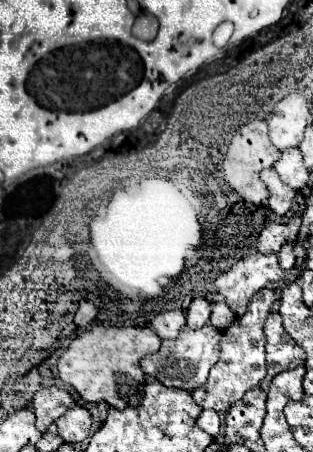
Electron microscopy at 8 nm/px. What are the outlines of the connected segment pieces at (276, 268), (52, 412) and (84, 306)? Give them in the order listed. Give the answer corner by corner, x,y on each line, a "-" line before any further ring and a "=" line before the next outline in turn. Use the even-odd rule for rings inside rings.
256,251
236,261
236,265
228,273
222,273
216,279
216,289
226,299
236,317
240,317
246,313
250,297
256,291
282,281
282,275
284,271
280,269
278,257
274,253
262,255
260,251
=
46,387
40,389
34,399
32,399
32,407
36,413
36,427
38,431
46,431
50,423
54,423
60,415
66,413
66,409
74,407
74,399
68,391
58,389
58,387
=
80,301
80,307
78,307
76,315
74,315
74,323
76,323
78,327
86,327
88,323
94,321
96,313
98,313
98,309
96,309
90,301

